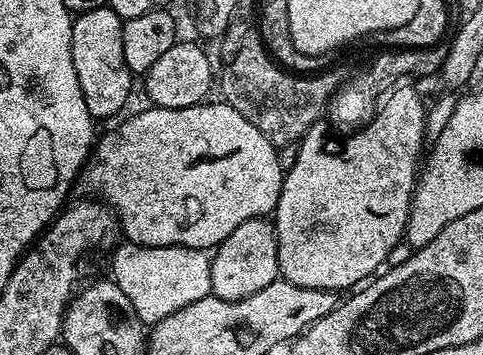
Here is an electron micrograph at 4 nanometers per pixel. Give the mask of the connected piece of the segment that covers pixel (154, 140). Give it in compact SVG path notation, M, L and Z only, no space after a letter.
M204 101L189 109L165 109L151 105L148 106L148 111L139 111L136 115L129 116L124 123L116 122L114 124L116 127L108 135L100 134L98 136L91 152L90 162L85 168L85 179L87 175L88 185L96 191L92 192L96 196L102 197L107 206L113 209L117 216L118 226L119 223L123 226L123 231L127 234L126 238L130 242L147 247L189 246L214 249L225 241L225 237L229 237L229 233L233 233L233 229L237 229L237 225L250 219L270 216L274 212L279 203L279 194L283 188L285 174L285 170L278 164L276 147L265 138L261 129L257 129L245 117L241 117L241 113L237 113L237 109L233 109L225 101L211 102Z

